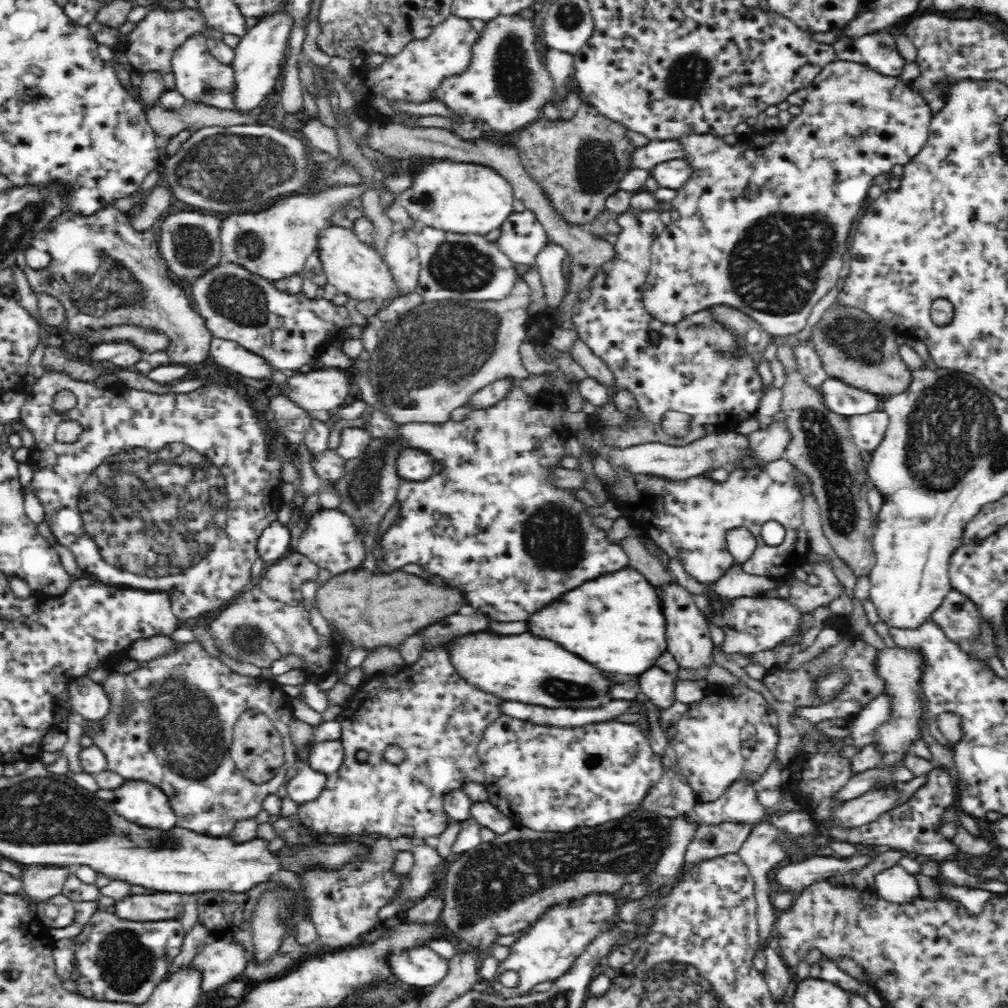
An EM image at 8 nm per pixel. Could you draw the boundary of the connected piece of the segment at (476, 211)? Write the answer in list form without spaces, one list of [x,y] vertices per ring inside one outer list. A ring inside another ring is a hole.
[[[448,159],[429,160],[416,174],[412,189],[394,198],[424,226],[453,233],[483,235],[501,228],[513,211],[514,199],[512,183],[498,171],[488,166]]]

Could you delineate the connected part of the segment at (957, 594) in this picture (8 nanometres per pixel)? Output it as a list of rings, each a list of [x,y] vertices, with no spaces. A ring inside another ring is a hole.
[[[951,586],[930,615],[942,625],[948,637],[960,644],[966,637],[977,635],[978,612],[968,595]]]

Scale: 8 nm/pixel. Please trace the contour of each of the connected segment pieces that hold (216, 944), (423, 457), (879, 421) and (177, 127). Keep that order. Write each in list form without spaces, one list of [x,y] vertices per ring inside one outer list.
[[[209,939],[205,946],[193,956],[185,970],[199,976],[201,992],[217,993],[240,974],[244,966],[242,947]]]
[[[402,447],[396,454],[395,473],[403,481],[426,480],[433,470],[434,459],[419,449]]]
[[[878,410],[868,412],[868,414],[847,416],[846,419],[853,443],[865,455],[869,455],[883,437],[887,414],[882,410]]]
[[[186,102],[180,110],[164,110],[159,103],[146,110],[149,124],[162,142],[174,135],[184,132],[195,132],[204,126],[234,126],[239,123],[258,123],[262,118],[258,111],[222,110],[207,104]]]

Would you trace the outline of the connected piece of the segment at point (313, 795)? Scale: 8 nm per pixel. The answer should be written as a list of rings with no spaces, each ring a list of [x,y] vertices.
[[[307,765],[296,769],[296,772],[286,779],[287,798],[298,806],[313,802],[320,797],[320,793],[324,790],[325,778],[326,776],[314,772]]]

